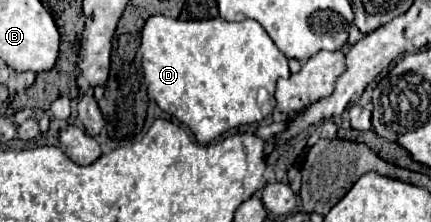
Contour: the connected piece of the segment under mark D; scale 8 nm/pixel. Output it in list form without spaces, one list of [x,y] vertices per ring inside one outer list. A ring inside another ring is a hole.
[[[151,16],[141,32],[141,54],[143,54],[143,76],[145,76],[145,84],[147,84],[147,92],[155,98],[157,106],[171,114],[173,118],[177,118],[183,126],[187,126],[195,140],[199,144],[209,144],[211,140],[219,138],[223,132],[227,132],[229,128],[235,126],[243,126],[243,124],[251,124],[251,122],[259,122],[265,116],[269,116],[276,105],[274,98],[276,82],[279,78],[289,78],[289,66],[287,66],[287,56],[275,46],[275,42],[269,38],[269,34],[263,30],[263,26],[255,20],[241,20],[241,22],[227,22],[223,18],[210,18],[207,20],[175,20],[175,18],[167,18],[167,16]]]

